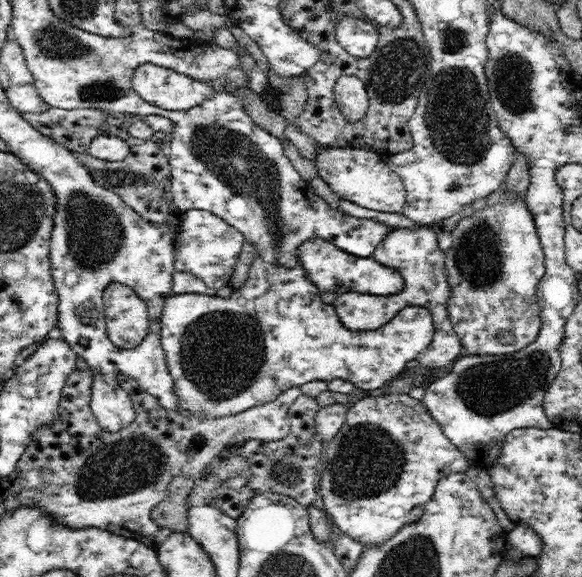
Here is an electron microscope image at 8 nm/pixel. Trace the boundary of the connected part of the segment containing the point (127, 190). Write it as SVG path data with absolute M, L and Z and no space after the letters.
M148 139L139 145L131 146L127 157L120 162L105 161L89 153L73 153L84 167L90 170L94 182L119 194L121 199L146 221L154 224L168 223L174 233L174 240L177 240L185 212L174 204L170 186L171 167L158 142Z

